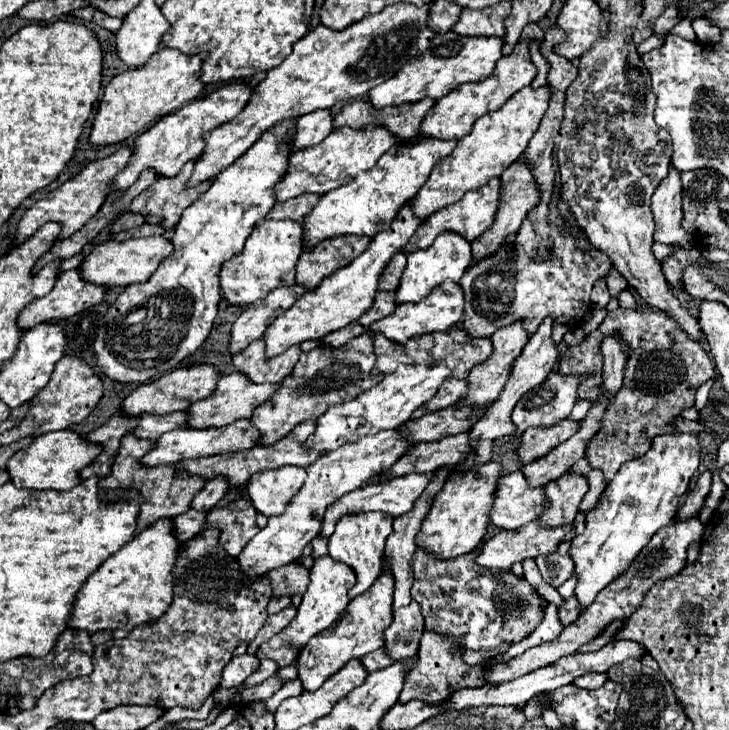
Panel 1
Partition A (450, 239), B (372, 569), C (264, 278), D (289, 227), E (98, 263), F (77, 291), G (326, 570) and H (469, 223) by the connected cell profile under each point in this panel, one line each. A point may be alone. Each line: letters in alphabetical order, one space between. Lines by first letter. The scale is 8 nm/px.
A
B
C D
E
F
G
H

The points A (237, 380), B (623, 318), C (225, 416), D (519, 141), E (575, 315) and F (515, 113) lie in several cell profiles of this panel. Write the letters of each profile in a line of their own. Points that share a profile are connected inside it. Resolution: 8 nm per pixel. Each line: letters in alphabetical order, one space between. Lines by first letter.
A C
B
D F
E

